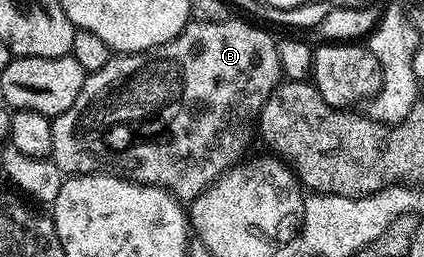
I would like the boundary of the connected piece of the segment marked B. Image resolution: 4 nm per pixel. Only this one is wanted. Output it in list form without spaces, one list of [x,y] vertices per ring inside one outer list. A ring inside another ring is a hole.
[[[232,17],[220,23],[188,22],[183,32],[160,47],[150,47],[147,51],[129,51],[112,54],[109,65],[90,72],[87,80],[81,85],[81,93],[77,93],[77,101],[65,113],[51,119],[53,129],[53,145],[50,160],[59,166],[64,176],[93,175],[96,173],[114,173],[120,177],[130,177],[136,183],[149,183],[153,187],[161,187],[171,192],[180,201],[196,199],[202,191],[207,190],[220,175],[230,167],[236,166],[248,154],[247,146],[251,143],[251,135],[256,134],[257,120],[265,101],[281,82],[279,58],[277,57],[277,39],[269,32],[262,31],[254,22],[242,23],[238,17]]]

